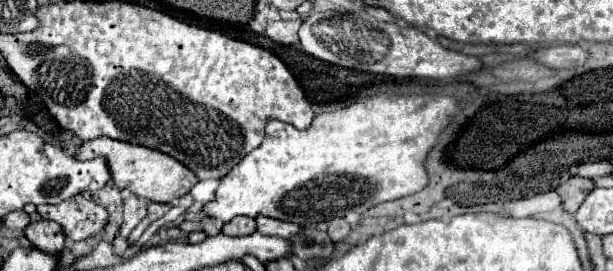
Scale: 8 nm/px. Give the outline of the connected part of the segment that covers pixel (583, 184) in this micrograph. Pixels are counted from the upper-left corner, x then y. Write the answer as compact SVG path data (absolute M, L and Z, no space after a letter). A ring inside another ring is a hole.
M571 177L565 183L561 183L555 191L561 197L561 207L569 213L575 213L583 199L587 197L587 191L593 189L591 179L581 179L581 177Z

